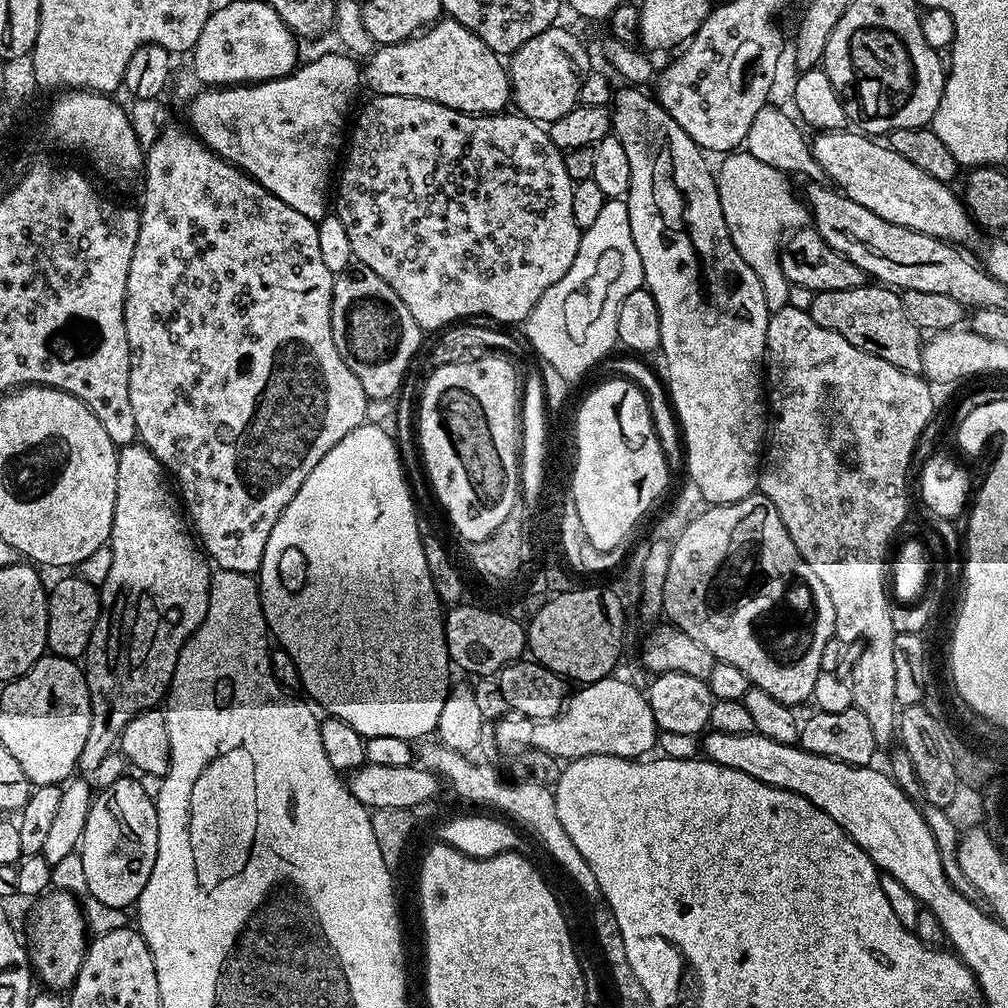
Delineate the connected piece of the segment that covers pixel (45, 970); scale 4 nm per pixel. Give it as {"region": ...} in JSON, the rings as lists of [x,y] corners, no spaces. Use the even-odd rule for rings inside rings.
{"region":[[[52,890],[35,901],[32,913],[28,916],[28,936],[26,932],[26,947],[28,959],[32,961],[32,970],[37,981],[40,980],[45,989],[68,990],[78,978],[78,970],[82,970],[82,962],[86,951],[85,909],[81,901],[71,892]]]}

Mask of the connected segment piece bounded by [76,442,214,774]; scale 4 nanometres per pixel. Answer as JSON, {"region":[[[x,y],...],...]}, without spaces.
{"region":[[[133,442],[119,449],[118,490],[114,498],[114,522],[110,537],[112,561],[99,585],[98,622],[82,657],[92,707],[90,734],[86,734],[86,746],[82,746],[82,754],[78,754],[76,763],[77,769],[84,774],[97,769],[102,758],[114,752],[130,718],[145,712],[147,708],[157,707],[167,697],[180,651],[206,618],[214,568],[197,537],[190,531],[189,521],[167,483],[169,481],[158,458],[154,458],[152,451],[143,444]]]}

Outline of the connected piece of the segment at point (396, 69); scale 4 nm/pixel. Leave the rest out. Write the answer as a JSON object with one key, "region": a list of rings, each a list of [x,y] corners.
{"region":[[[441,18],[430,28],[397,44],[385,44],[375,49],[376,53],[362,68],[362,80],[378,96],[413,96],[450,106],[459,112],[473,114],[500,114],[509,107],[512,98],[512,84],[508,81],[505,61],[478,34],[466,30],[454,19]]]}

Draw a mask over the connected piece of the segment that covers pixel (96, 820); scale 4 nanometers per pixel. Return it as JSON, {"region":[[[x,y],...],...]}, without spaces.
{"region":[[[125,774],[110,786],[95,793],[78,851],[82,858],[83,869],[86,870],[87,895],[93,900],[104,903],[106,907],[131,909],[140,899],[142,890],[154,870],[154,858],[158,854],[156,802],[142,790],[136,778]]]}

